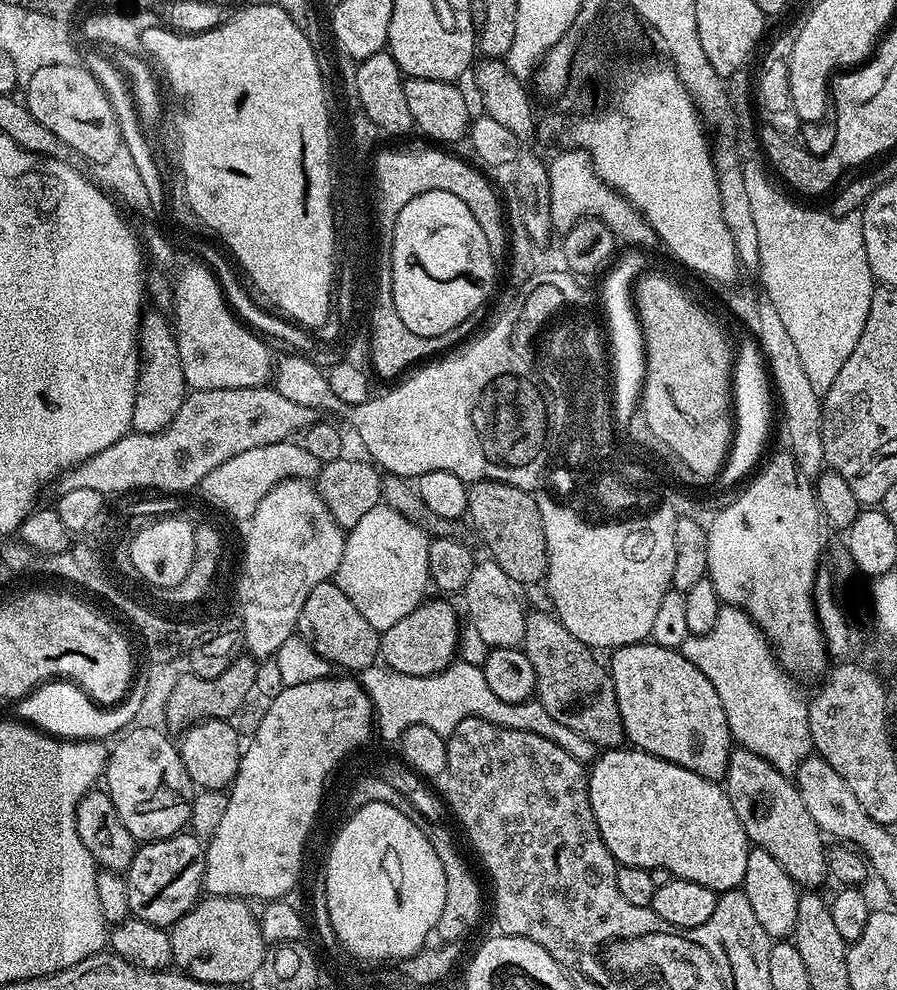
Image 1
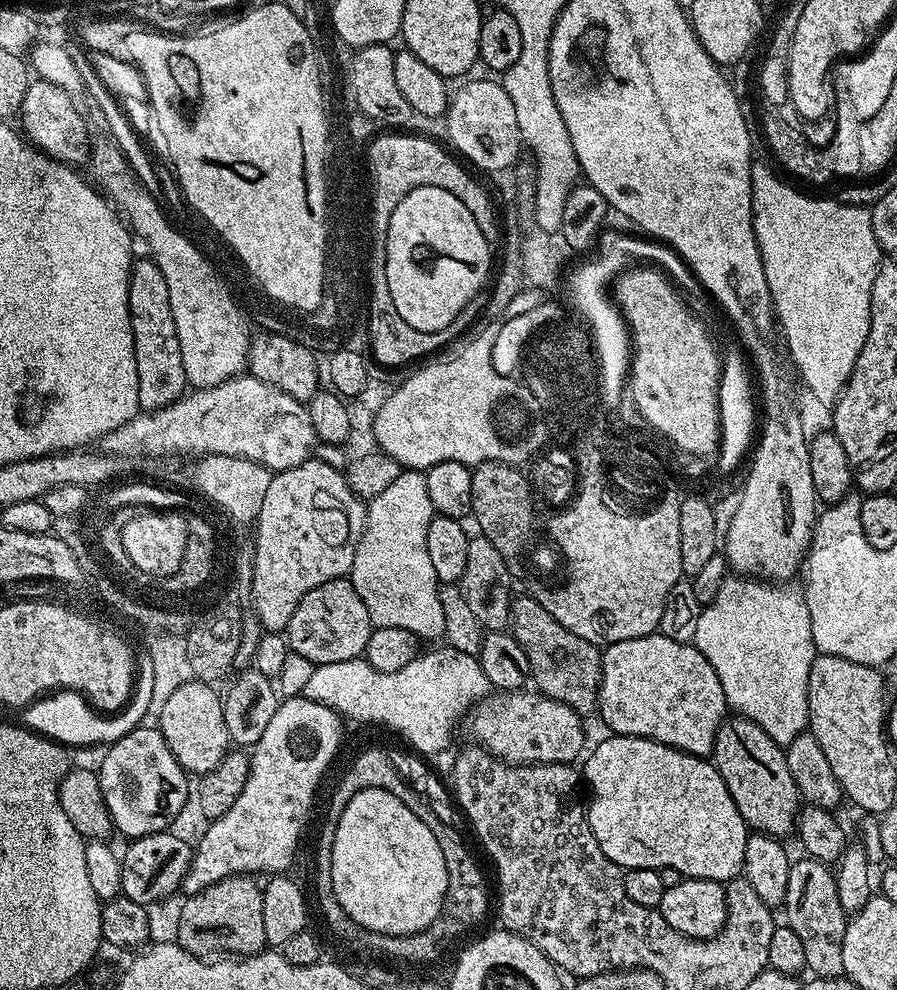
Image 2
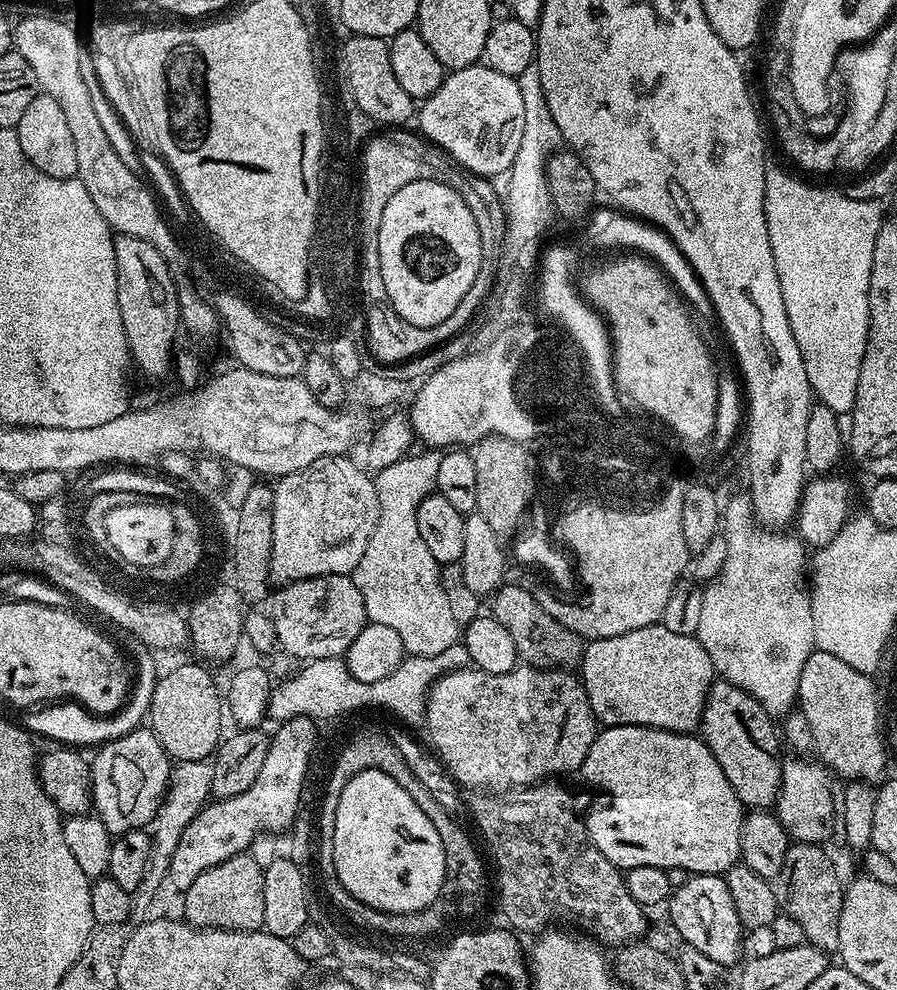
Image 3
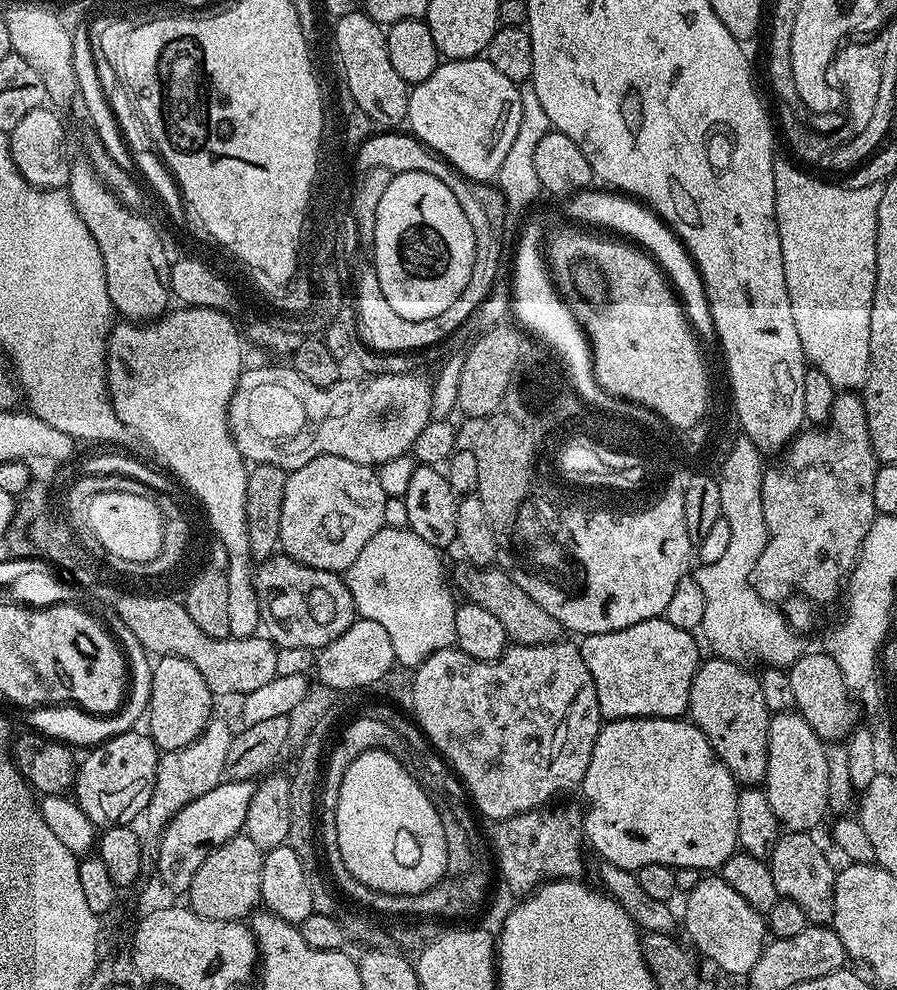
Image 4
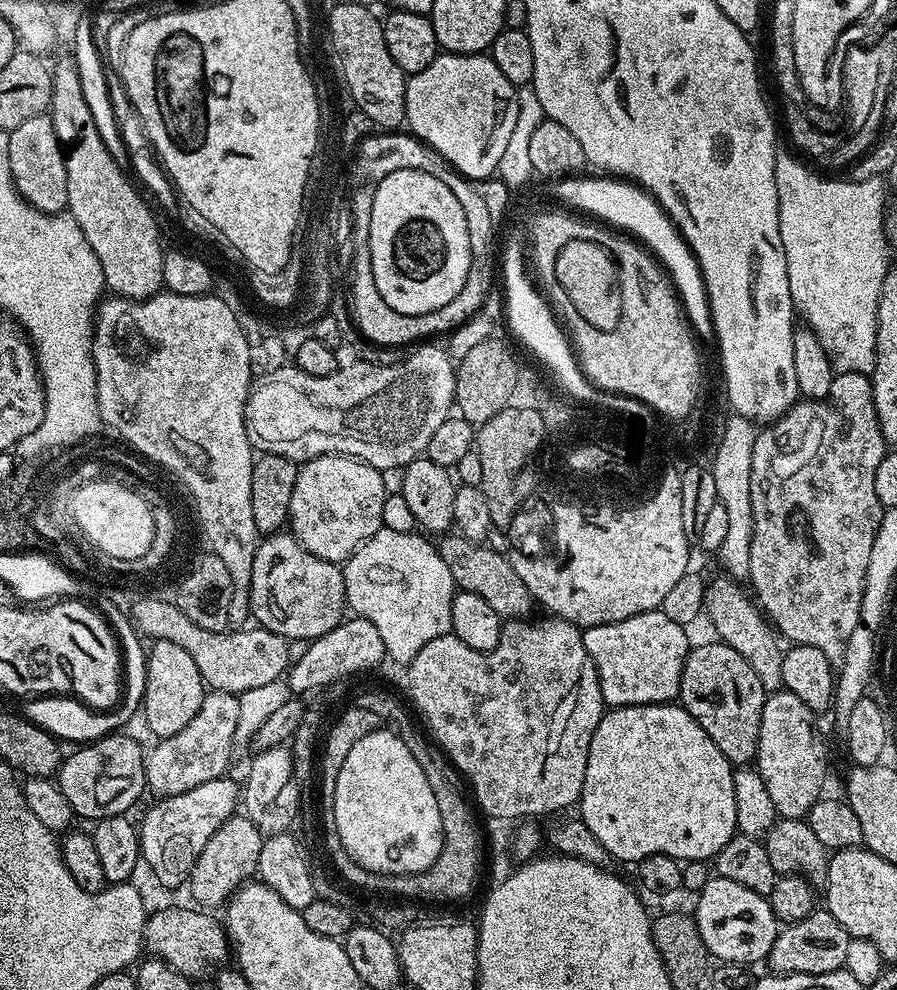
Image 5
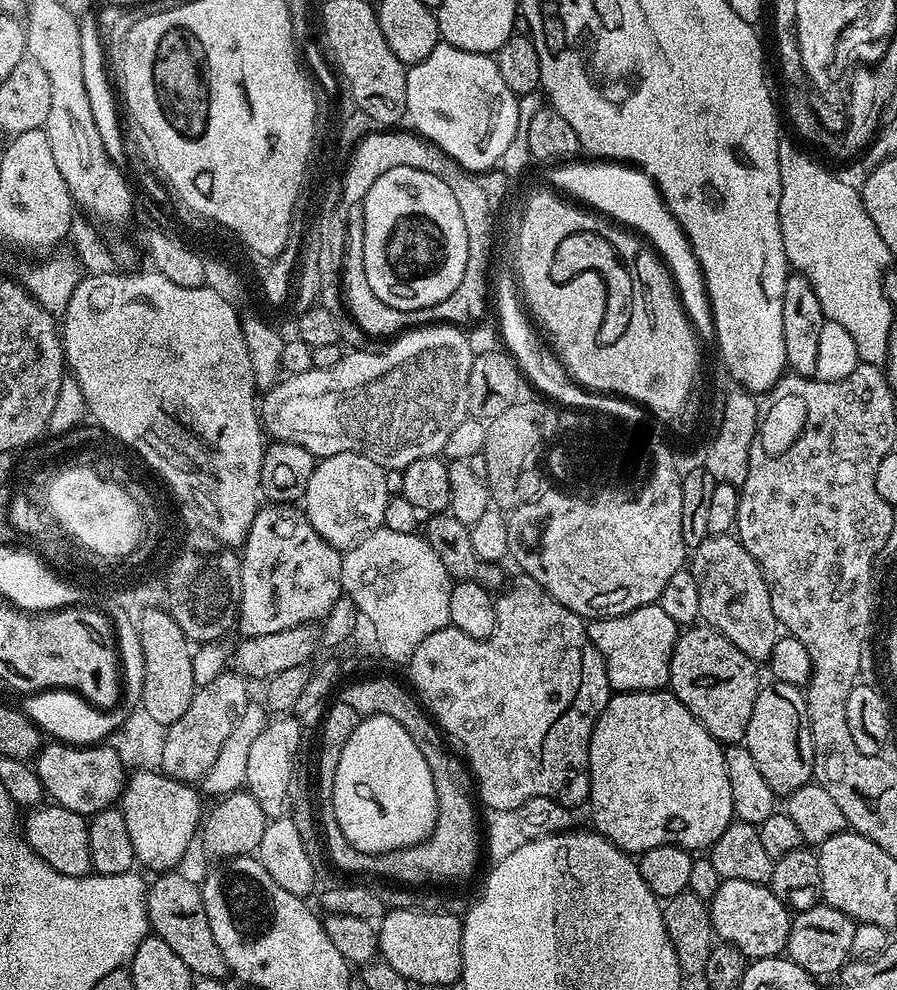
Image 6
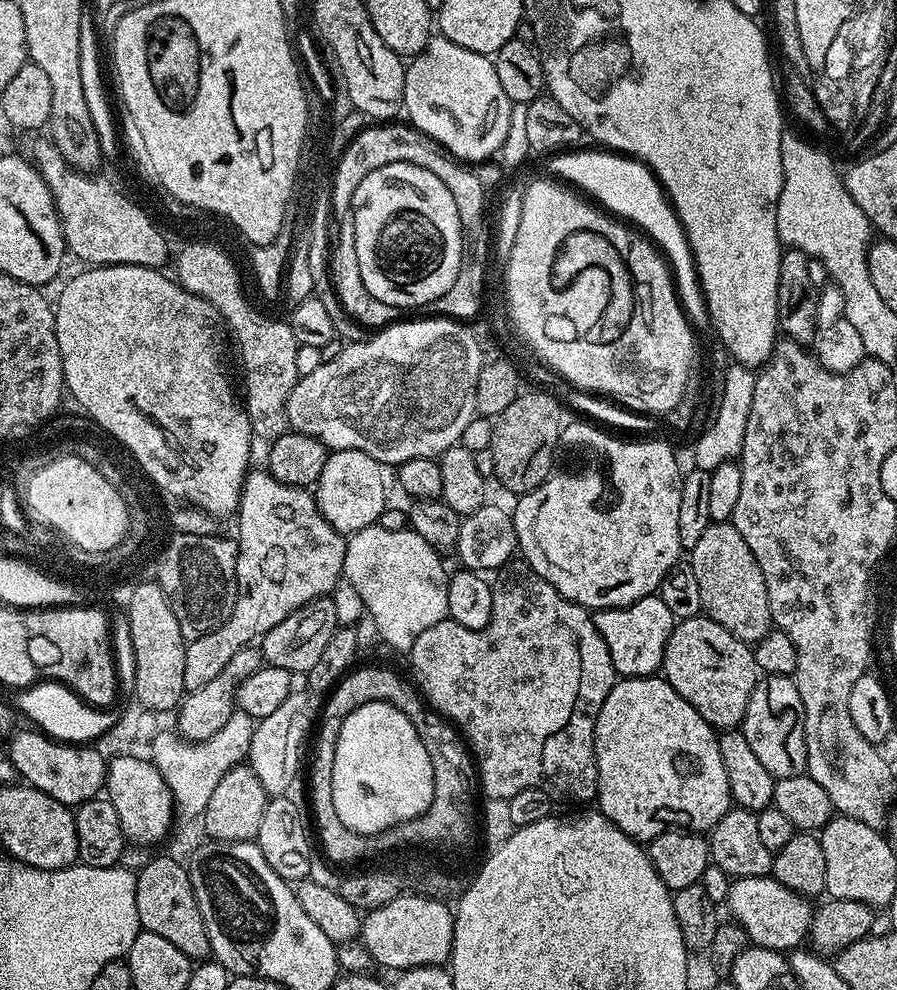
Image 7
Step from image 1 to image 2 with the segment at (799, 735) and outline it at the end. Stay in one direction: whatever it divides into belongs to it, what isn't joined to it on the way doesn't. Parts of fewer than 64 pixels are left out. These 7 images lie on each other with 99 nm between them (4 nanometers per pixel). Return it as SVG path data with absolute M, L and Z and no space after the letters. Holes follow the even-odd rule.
M729 575L718 594L701 607L694 641L696 649L708 659L710 666L714 666L714 674L718 674L718 682L722 682L729 709L762 726L762 730L781 746L794 742L794 738L808 728L808 679L810 666L818 655L803 591L799 587L788 587L792 586L763 578Z

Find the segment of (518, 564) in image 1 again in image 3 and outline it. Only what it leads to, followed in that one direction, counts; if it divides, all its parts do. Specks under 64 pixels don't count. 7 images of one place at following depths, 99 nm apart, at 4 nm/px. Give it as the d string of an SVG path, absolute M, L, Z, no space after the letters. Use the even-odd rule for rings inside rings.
M488 436L474 446L474 470L477 471L477 515L485 518L501 542L515 536L534 492L534 474L530 458L519 441Z

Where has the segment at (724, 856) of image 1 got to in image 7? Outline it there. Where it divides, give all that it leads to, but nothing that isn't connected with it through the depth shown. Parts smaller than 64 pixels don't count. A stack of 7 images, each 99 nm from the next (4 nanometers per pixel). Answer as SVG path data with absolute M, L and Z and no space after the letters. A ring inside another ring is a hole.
M663 675L630 676L617 679L610 694L606 694L606 702L602 702L602 710L598 710L596 729L594 730L594 746L596 747L596 765L598 766L598 786L596 787L598 811L607 820L614 822L614 826L618 826L618 830L625 832L631 840L650 841L657 834L665 831L666 826L671 826L676 830L704 834L728 813L729 808L733 807L730 782L726 778L726 766L722 762L722 754L718 750L717 733L712 725L705 722L702 714L698 714L698 710L694 710L694 706L690 706L690 702L686 702L686 698L682 698L682 694L678 694L678 690L674 690L674 686L670 686L670 682L664 679Z

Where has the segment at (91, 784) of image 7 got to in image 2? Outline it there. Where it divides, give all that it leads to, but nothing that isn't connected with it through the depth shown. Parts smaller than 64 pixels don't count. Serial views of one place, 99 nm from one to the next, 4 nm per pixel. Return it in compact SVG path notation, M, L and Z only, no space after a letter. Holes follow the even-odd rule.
M138 726L122 739L112 741L105 752L98 775L115 831L135 838L171 829L176 815L190 804L190 776L166 746L159 727Z

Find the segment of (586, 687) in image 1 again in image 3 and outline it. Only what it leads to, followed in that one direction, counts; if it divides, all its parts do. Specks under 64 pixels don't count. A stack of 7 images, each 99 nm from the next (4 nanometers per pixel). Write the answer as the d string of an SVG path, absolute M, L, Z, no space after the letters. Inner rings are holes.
M505 582L500 585L498 591L493 592L490 597L490 615L502 626L506 626L507 632L514 638L518 646L518 654L525 665L534 668L560 668L561 666L579 665L586 643L584 637L574 634L558 618L554 618L530 594L530 590L525 588L523 583Z

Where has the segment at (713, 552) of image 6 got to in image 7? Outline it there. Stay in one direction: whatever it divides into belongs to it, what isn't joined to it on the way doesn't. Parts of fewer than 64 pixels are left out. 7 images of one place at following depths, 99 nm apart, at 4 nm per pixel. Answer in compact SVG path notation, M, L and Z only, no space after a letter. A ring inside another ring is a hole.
M732 523L708 524L702 538L698 538L698 546L690 550L690 556L702 593L703 615L718 622L718 626L726 626L730 634L745 640L749 646L755 645L766 633L773 631L766 578L750 546L746 546L746 538L738 534Z

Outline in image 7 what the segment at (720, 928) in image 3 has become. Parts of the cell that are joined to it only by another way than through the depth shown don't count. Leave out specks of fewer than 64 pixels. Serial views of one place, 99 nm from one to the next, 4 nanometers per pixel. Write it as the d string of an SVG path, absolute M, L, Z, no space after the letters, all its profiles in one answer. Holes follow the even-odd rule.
M771 876L733 879L731 884L732 889L728 892L731 919L744 927L749 941L755 947L769 948L784 954L789 950L799 949L803 940L805 943L812 926L814 908L813 905L808 905L811 903L800 893L792 892Z

